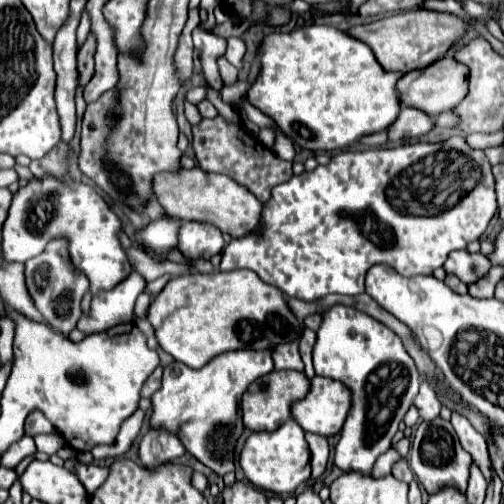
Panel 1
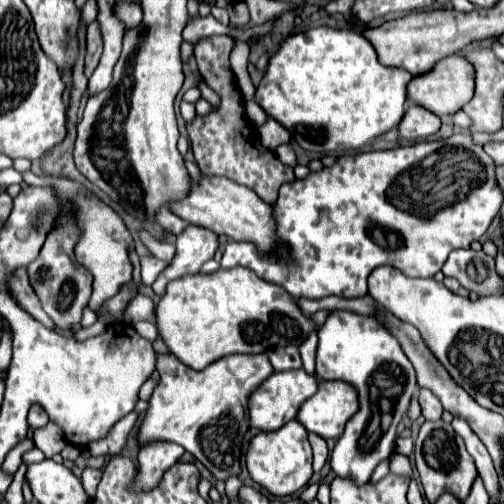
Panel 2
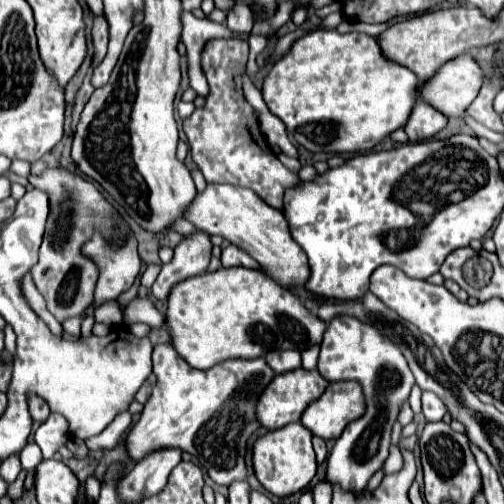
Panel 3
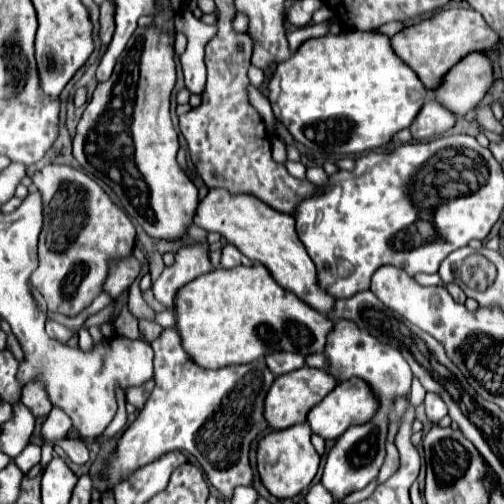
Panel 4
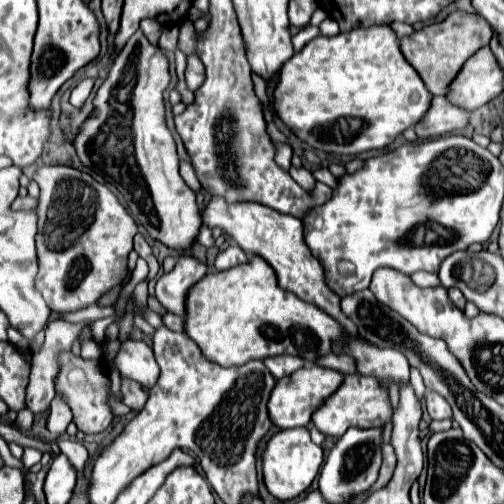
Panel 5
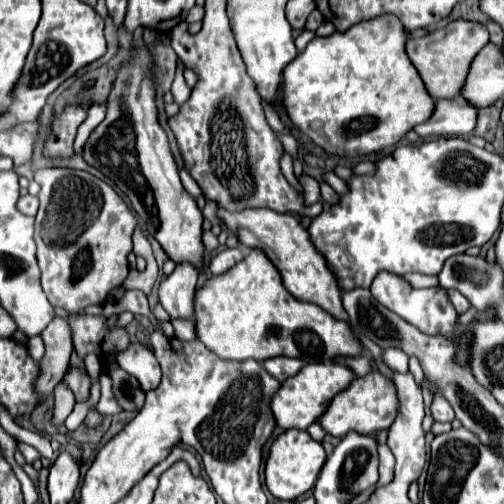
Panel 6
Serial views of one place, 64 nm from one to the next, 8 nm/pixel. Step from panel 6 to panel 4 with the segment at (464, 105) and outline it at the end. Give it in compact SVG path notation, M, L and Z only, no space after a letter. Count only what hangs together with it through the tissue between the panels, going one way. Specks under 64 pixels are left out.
M432 96L424 100L426 104L420 108L416 120L410 126L412 140L430 140L440 136L442 132L450 130L458 116L448 112L444 106L440 106Z

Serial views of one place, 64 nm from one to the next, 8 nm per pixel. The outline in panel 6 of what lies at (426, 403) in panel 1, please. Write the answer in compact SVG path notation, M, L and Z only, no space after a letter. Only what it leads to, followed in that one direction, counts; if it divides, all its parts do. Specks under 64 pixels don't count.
M434 392L434 396L432 396L430 412L432 412L434 420L438 420L438 422L452 422L452 420L454 420L452 406L450 406L448 400L444 400L444 396L440 396L438 392Z

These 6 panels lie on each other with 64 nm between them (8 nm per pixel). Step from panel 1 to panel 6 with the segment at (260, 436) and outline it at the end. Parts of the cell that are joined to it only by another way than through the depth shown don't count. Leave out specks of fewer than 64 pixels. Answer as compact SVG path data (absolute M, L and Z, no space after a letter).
M284 430L270 446L264 478L272 496L280 500L296 500L308 494L318 478L326 460L326 452L320 442L314 442L306 430Z

